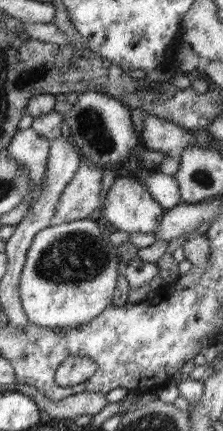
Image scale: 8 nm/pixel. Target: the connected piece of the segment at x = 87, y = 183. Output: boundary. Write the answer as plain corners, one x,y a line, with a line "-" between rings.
84,158
80,161
73,179
60,195
54,214
57,222
88,219
97,215
103,171

